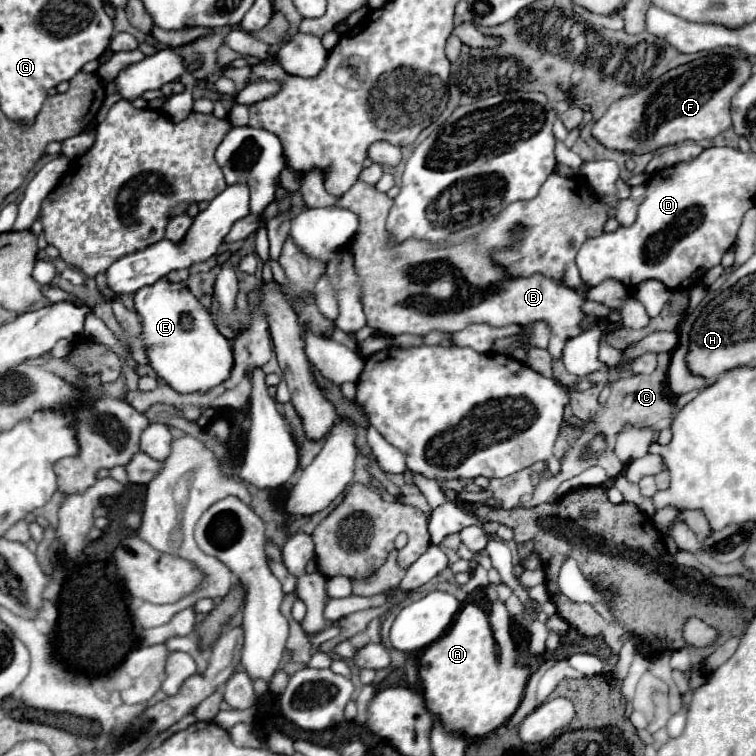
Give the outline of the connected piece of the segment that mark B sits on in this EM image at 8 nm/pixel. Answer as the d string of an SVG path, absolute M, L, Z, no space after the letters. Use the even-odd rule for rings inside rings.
M356 181L340 197L338 205L354 209L360 217L360 227L350 247L354 247L354 265L360 277L368 325L380 329L384 335L396 337L410 333L422 337L432 329L454 333L472 323L504 327L542 319L550 325L548 351L554 359L560 359L566 341L584 331L582 321L588 315L582 311L582 305L588 299L578 291L542 275L508 279L504 271L490 261L490 255L470 239L446 249L430 249L428 245L432 243L428 241L404 241L398 247L390 247L386 237L386 213L392 199L362 181Z

